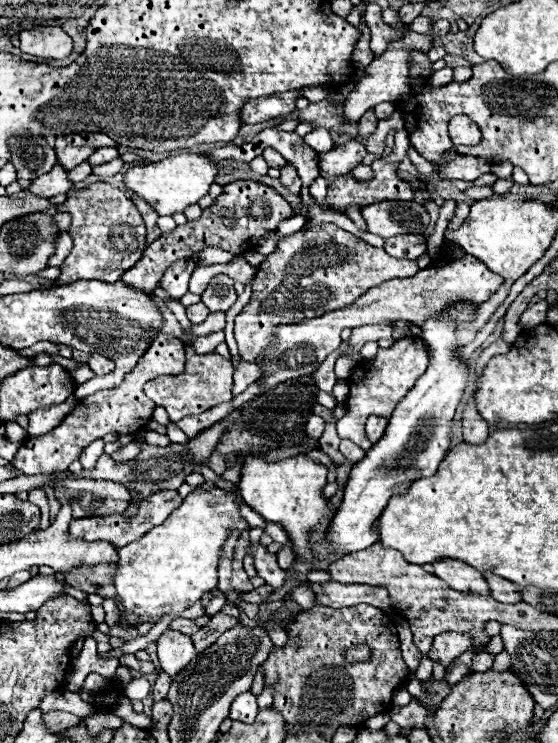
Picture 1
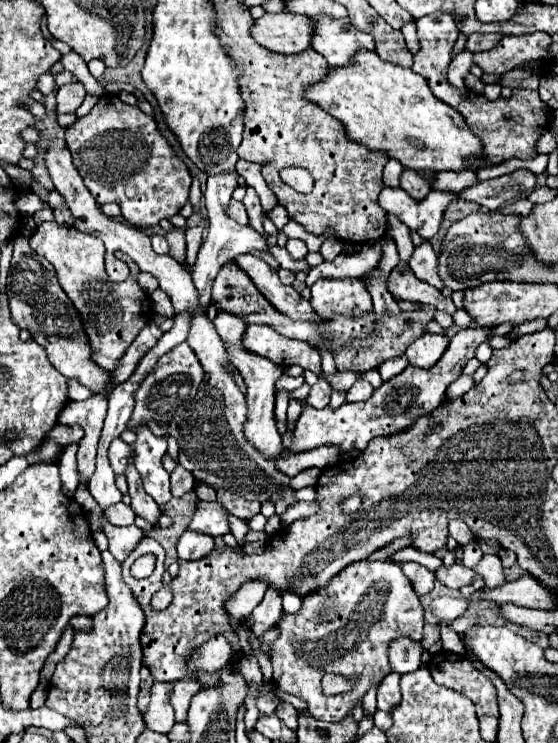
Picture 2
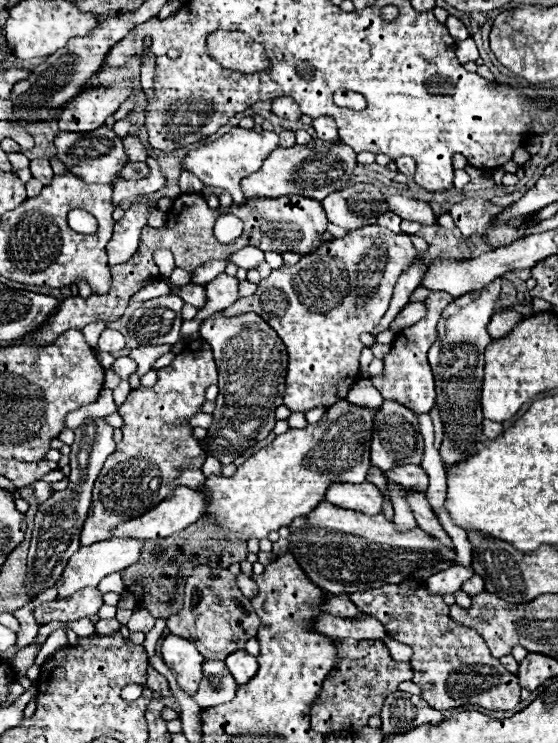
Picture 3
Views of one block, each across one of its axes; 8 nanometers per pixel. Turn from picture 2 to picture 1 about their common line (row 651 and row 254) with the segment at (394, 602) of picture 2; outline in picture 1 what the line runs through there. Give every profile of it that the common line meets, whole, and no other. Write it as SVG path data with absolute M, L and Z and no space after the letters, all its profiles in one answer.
M330 222L286 236L258 266L252 298L236 316L234 336L240 356L248 362L256 362L260 350L272 346L274 326L298 324L332 310L340 310L356 302L356 298L366 290L392 278L410 278L418 270L418 260L392 258L384 248L374 248Z

